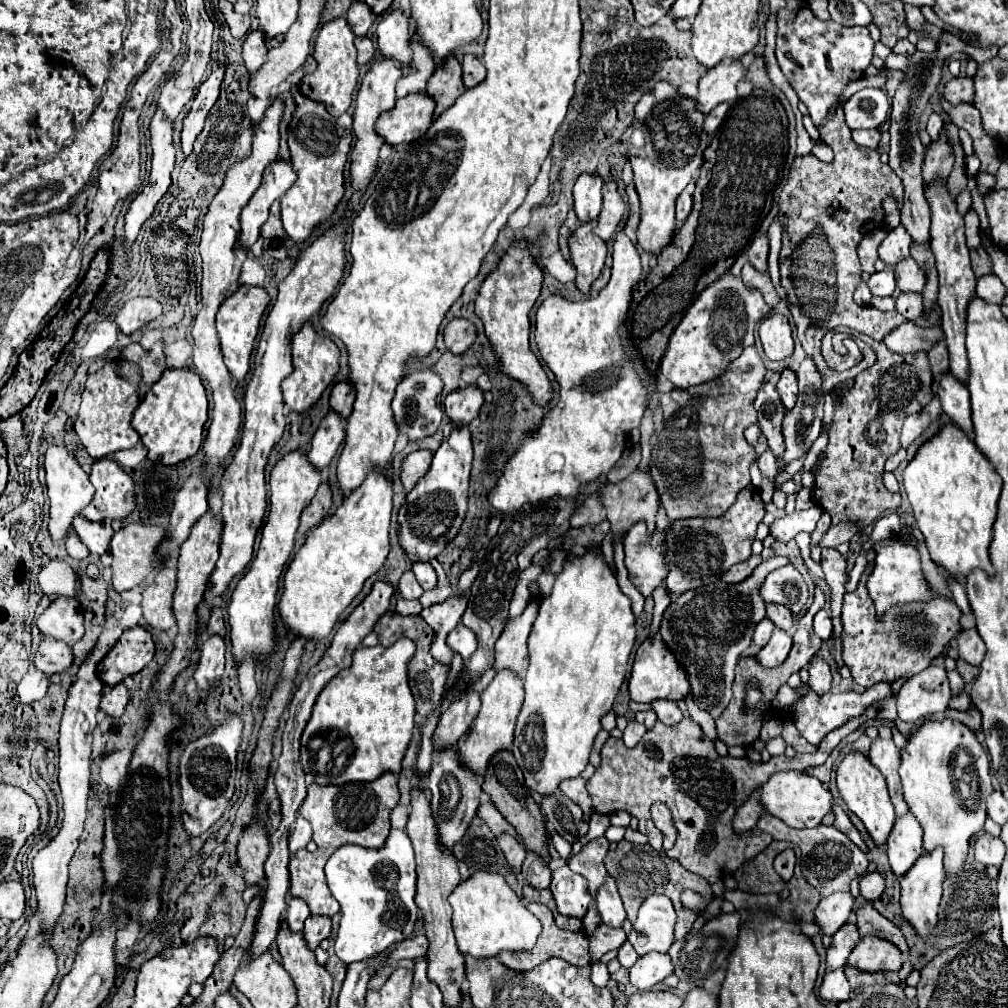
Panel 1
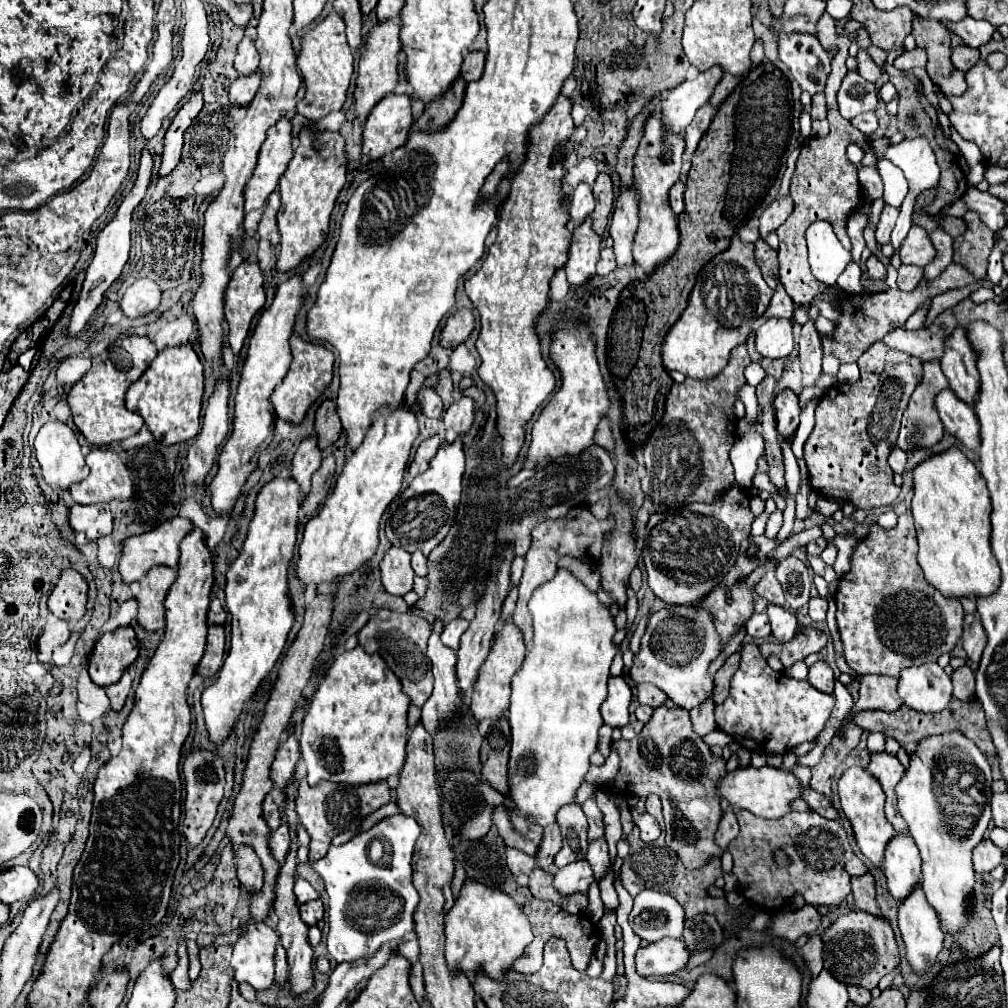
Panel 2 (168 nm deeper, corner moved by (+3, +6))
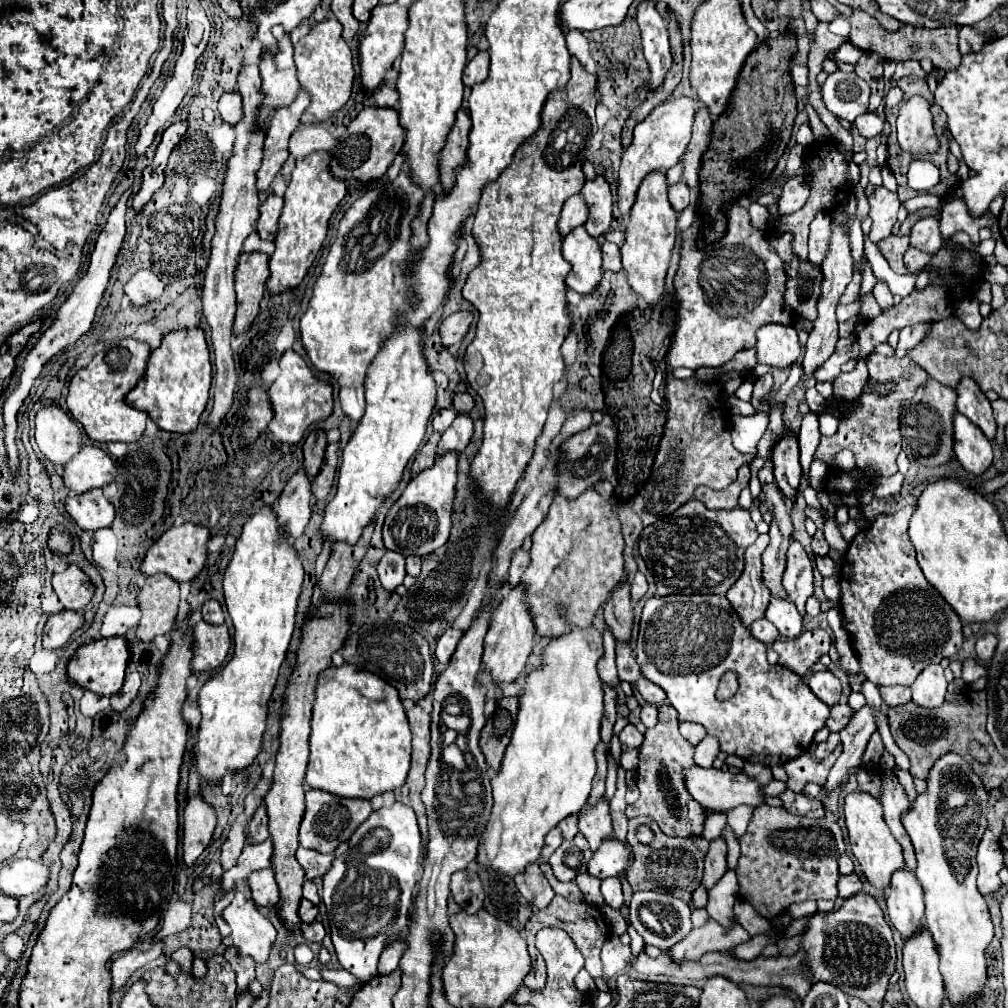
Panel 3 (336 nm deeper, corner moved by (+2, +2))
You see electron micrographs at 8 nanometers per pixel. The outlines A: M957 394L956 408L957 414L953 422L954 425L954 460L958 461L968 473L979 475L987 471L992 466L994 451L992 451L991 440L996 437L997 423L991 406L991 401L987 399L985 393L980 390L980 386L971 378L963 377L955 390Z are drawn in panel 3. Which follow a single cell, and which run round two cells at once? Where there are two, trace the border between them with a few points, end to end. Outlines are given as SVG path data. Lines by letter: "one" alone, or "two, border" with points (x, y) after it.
A: two, border (957, 412), (959, 411), (990, 440)

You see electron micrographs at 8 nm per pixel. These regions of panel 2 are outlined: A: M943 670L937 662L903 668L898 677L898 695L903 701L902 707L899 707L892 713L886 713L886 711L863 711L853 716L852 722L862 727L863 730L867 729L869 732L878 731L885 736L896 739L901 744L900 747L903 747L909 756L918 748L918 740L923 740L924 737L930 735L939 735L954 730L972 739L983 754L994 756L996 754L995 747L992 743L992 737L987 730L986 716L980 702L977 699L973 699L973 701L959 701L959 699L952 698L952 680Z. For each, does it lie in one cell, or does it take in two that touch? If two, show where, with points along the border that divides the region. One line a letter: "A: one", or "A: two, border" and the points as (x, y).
A: two, border (951, 697), (946, 706), (940, 711), (921, 712), (903, 705)

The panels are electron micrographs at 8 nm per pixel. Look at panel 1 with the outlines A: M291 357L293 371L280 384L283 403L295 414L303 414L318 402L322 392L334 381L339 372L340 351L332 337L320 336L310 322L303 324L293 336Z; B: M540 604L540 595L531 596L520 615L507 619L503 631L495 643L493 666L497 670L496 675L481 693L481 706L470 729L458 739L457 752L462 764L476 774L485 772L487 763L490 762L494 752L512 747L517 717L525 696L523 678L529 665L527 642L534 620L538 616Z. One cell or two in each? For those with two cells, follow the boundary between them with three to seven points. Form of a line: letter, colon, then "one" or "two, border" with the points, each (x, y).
A: one
B: two, border (497, 671), (510, 668), (523, 677)

